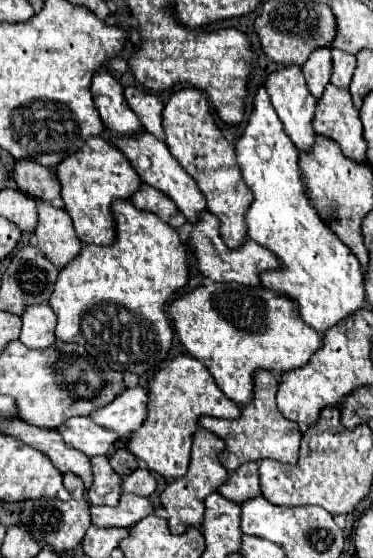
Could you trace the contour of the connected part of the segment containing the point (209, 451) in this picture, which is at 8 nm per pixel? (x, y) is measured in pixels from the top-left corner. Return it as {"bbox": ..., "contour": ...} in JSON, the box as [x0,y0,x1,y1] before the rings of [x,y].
{"bbox":[161,429,229,535],"contour":[[[199,429],[195,433],[195,439],[193,439],[191,463],[189,463],[187,475],[175,479],[175,483],[171,483],[161,493],[161,503],[163,503],[165,511],[169,513],[169,529],[175,535],[183,535],[189,527],[197,527],[199,529],[203,525],[203,517],[205,517],[205,497],[211,495],[211,493],[217,493],[219,487],[229,479],[227,469],[219,461],[219,453],[223,451],[223,447],[225,447],[223,439],[219,439],[217,435],[213,435],[207,429]]]}

